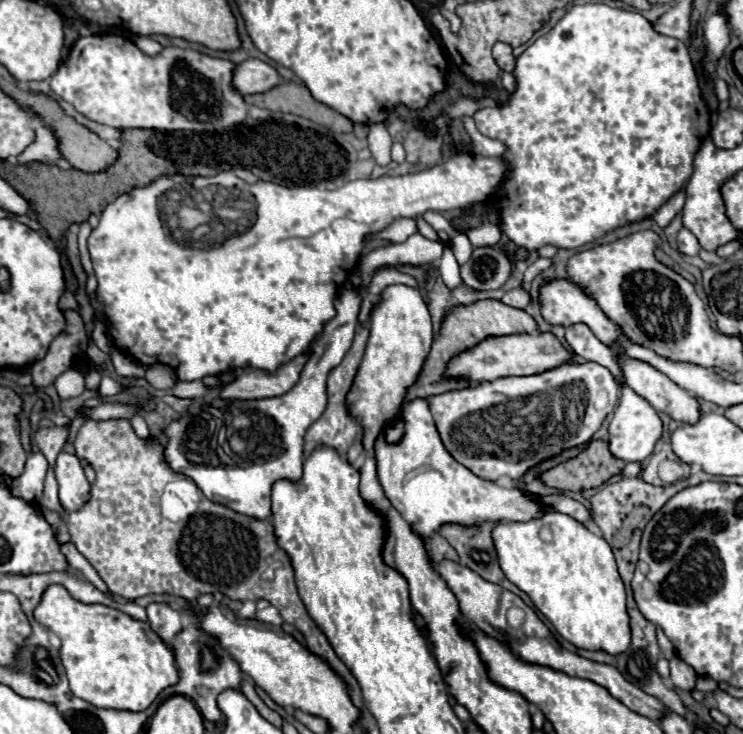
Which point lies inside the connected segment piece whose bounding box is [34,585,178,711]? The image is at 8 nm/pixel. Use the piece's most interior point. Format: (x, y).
(113, 661)

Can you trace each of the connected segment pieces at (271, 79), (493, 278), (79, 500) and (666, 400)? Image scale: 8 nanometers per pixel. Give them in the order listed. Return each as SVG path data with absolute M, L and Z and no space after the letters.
M248 59L236 67L236 75L234 75L232 83L242 95L250 95L250 93L270 91L280 81L282 79L272 65L268 65L260 59Z
M480 247L462 265L462 281L474 289L500 289L510 277L512 263L494 247Z
M60 451L54 465L58 489L60 489L60 501L66 511L76 511L76 507L82 507L88 501L90 483L84 475L84 469L80 467L80 461L76 455Z
M618 353L618 357L628 385L640 397L644 397L656 411L662 411L676 421L696 423L700 411L698 401L692 395L688 395L682 387L672 383L664 373L660 373L650 363L630 359L624 353Z

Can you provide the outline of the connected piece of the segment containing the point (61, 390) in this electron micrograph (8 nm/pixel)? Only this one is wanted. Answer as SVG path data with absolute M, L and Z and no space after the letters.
M68 369L54 381L54 385L62 399L76 397L84 391L84 373L78 369Z

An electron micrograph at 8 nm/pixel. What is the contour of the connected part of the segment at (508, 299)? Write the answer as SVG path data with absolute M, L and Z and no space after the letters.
M516 287L516 289L506 291L504 297L502 297L502 301L508 303L508 305L512 305L512 307L526 309L526 305L530 303L530 293L526 289L522 289L522 287Z

